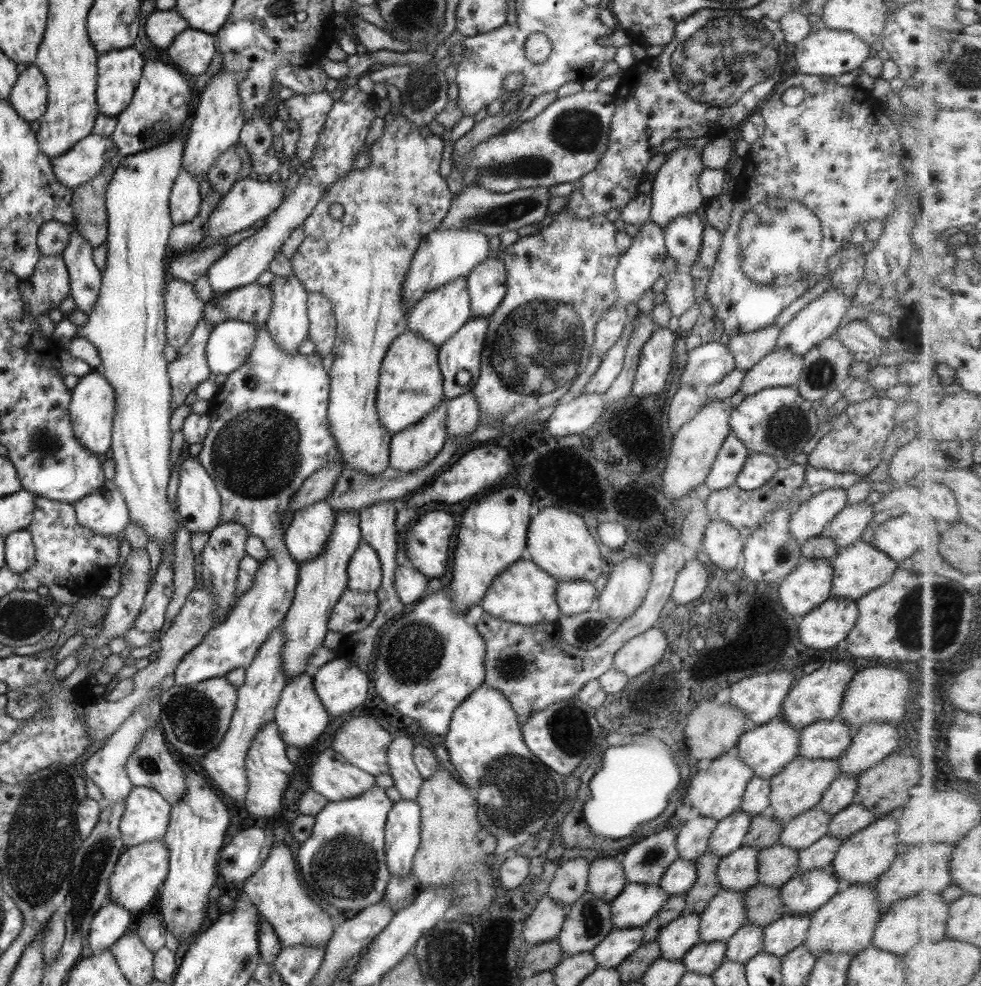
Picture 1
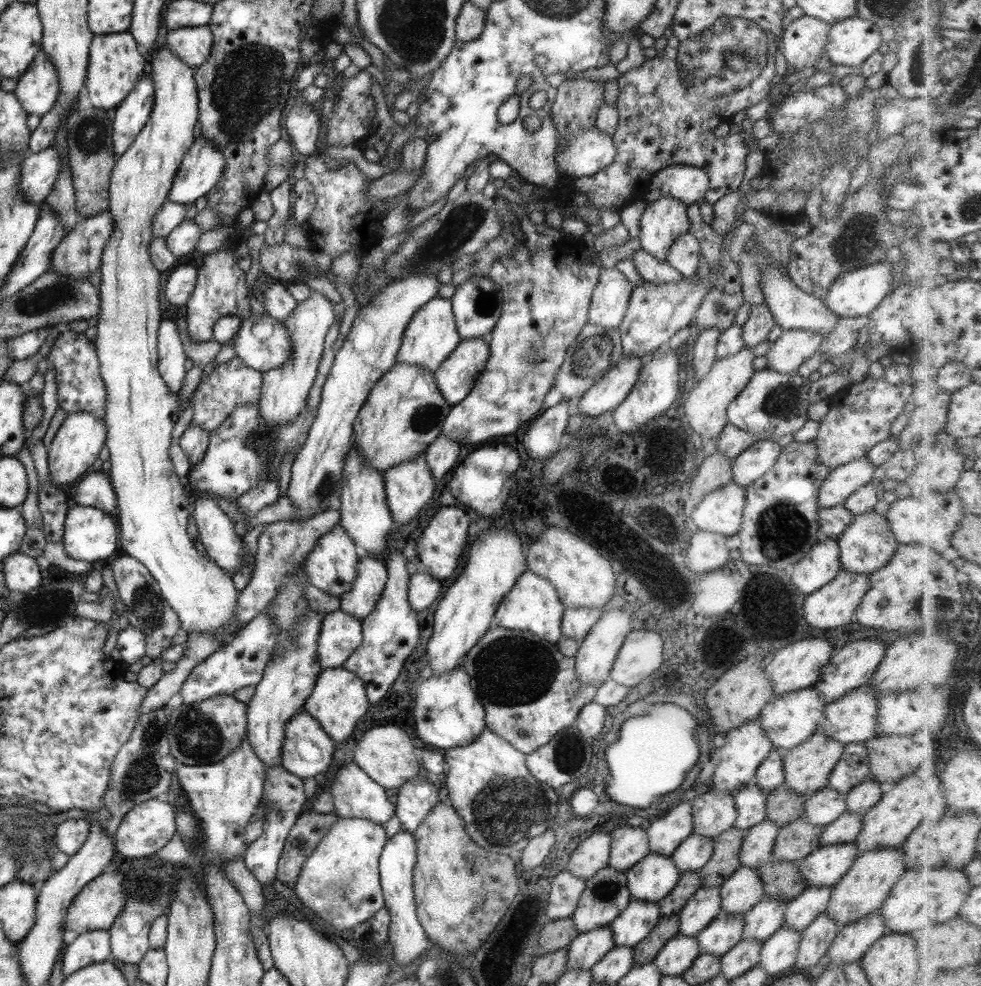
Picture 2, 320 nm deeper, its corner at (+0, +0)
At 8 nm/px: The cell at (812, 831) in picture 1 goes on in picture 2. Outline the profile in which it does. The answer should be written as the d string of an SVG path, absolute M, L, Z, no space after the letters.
M817 790L805 800L803 818L809 824L825 826L846 812L846 797L835 790Z

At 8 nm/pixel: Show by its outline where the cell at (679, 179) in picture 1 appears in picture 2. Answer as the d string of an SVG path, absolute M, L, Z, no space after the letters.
M659 197L646 205L638 222L638 241L640 248L659 262L666 262L670 244L683 233L687 233L689 221L686 217L686 205L671 197Z

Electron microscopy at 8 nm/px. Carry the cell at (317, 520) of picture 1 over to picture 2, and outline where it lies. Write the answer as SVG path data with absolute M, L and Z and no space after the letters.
M336 524L315 544L313 550L305 557L302 567L308 578L308 584L322 590L323 593L341 598L349 593L350 584L355 580L359 551L345 531Z

